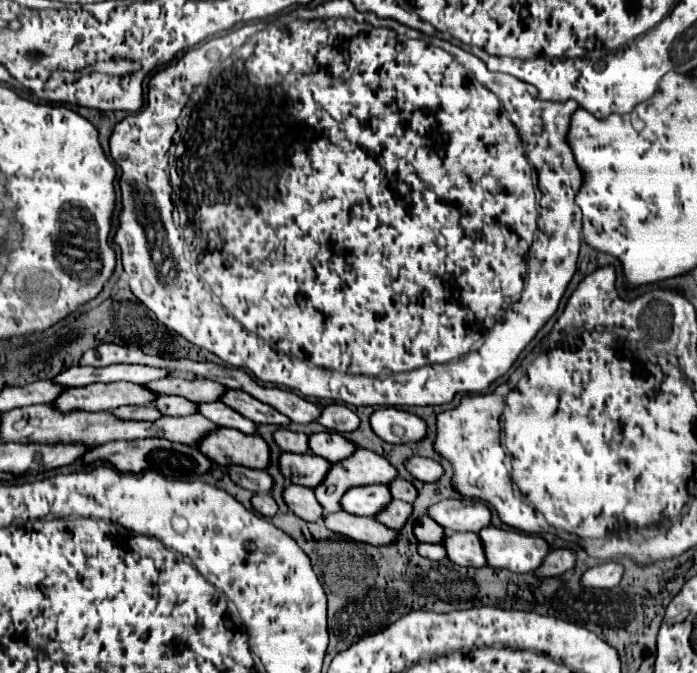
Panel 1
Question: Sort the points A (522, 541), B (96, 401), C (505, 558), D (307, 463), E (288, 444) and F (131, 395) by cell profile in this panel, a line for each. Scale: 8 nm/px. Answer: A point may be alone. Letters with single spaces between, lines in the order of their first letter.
A C
B F
D
E

